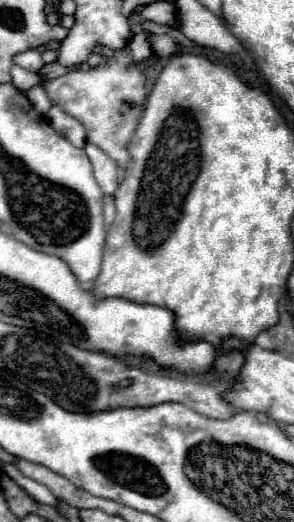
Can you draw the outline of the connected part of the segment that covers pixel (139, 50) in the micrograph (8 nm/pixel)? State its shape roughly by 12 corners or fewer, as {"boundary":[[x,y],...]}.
{"boundary":[[150,32],[132,36],[128,48],[134,60],[152,54]]}

